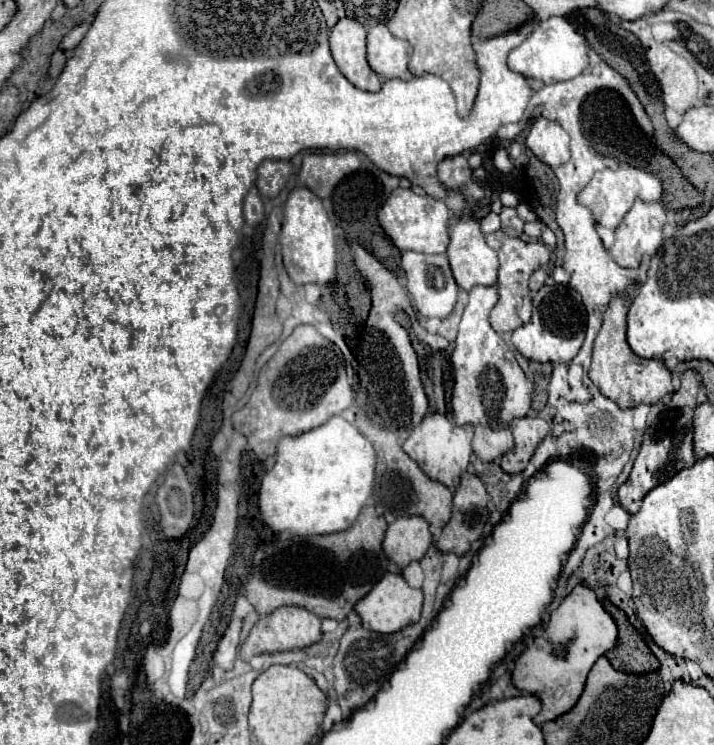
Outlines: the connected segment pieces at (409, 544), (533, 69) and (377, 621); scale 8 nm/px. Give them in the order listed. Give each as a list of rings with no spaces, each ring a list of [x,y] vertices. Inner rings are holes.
[[[399,517],[393,521],[383,539],[385,555],[401,569],[411,561],[421,561],[433,543],[429,523],[423,517]]]
[[[549,17],[535,25],[535,33],[525,39],[515,51],[509,53],[509,67],[525,77],[531,77],[535,81],[543,83],[557,83],[577,77],[587,65],[589,65],[589,43],[583,33],[579,33],[579,27],[563,17]]]
[[[385,573],[385,577],[371,589],[371,593],[365,595],[355,605],[355,611],[363,619],[365,629],[371,629],[377,633],[397,633],[399,629],[405,629],[407,625],[413,625],[415,621],[419,621],[421,605],[423,605],[421,589],[409,587],[407,581],[397,573]]]

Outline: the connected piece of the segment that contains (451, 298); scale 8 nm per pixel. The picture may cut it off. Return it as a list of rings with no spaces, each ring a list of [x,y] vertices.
[[[405,251],[401,259],[401,267],[405,269],[405,275],[407,275],[407,291],[411,293],[423,317],[445,319],[453,313],[459,299],[459,285],[453,279],[453,273],[445,255],[423,255],[415,251]]]

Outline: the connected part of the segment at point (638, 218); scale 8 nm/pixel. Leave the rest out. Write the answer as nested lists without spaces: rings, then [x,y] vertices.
[[[635,201],[635,205],[631,207],[631,211],[623,217],[623,221],[619,223],[617,229],[609,229],[603,227],[597,221],[597,231],[601,237],[603,247],[607,249],[609,257],[615,259],[617,265],[621,267],[631,267],[637,269],[643,255],[655,255],[657,249],[661,247],[661,227],[665,223],[665,209],[661,203],[645,203],[645,201]]]

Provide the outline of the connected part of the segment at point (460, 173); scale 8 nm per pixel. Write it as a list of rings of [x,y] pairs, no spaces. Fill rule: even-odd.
[[[451,157],[439,163],[439,181],[445,189],[463,189],[463,181],[471,181],[471,167],[465,157]]]

